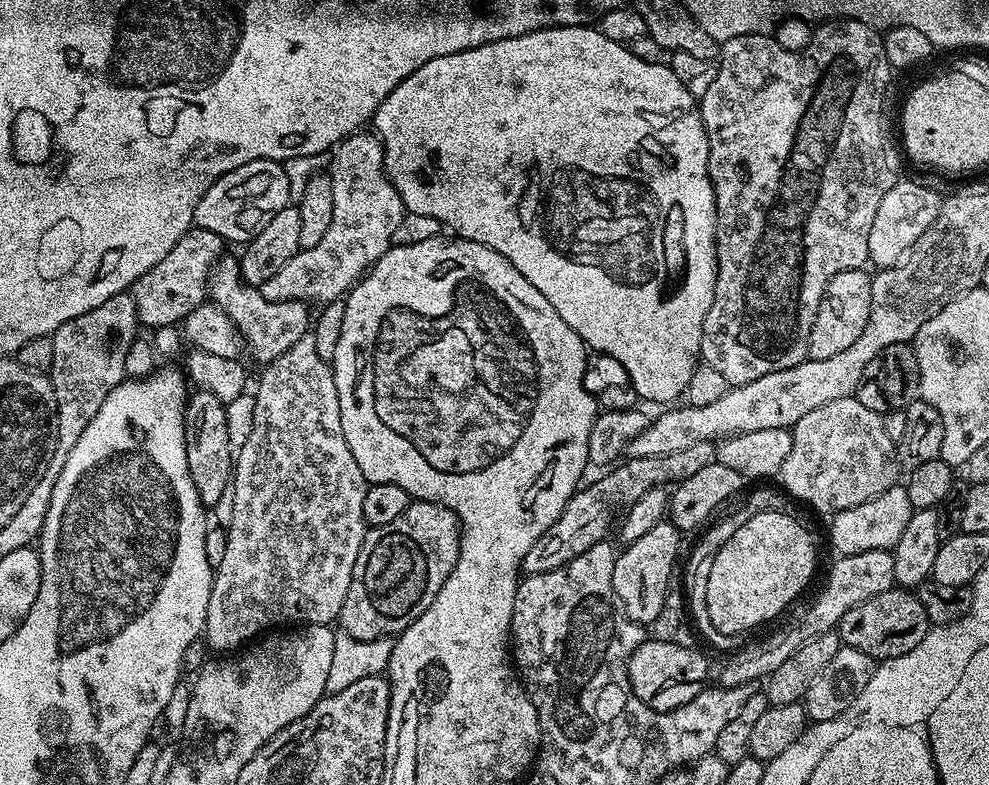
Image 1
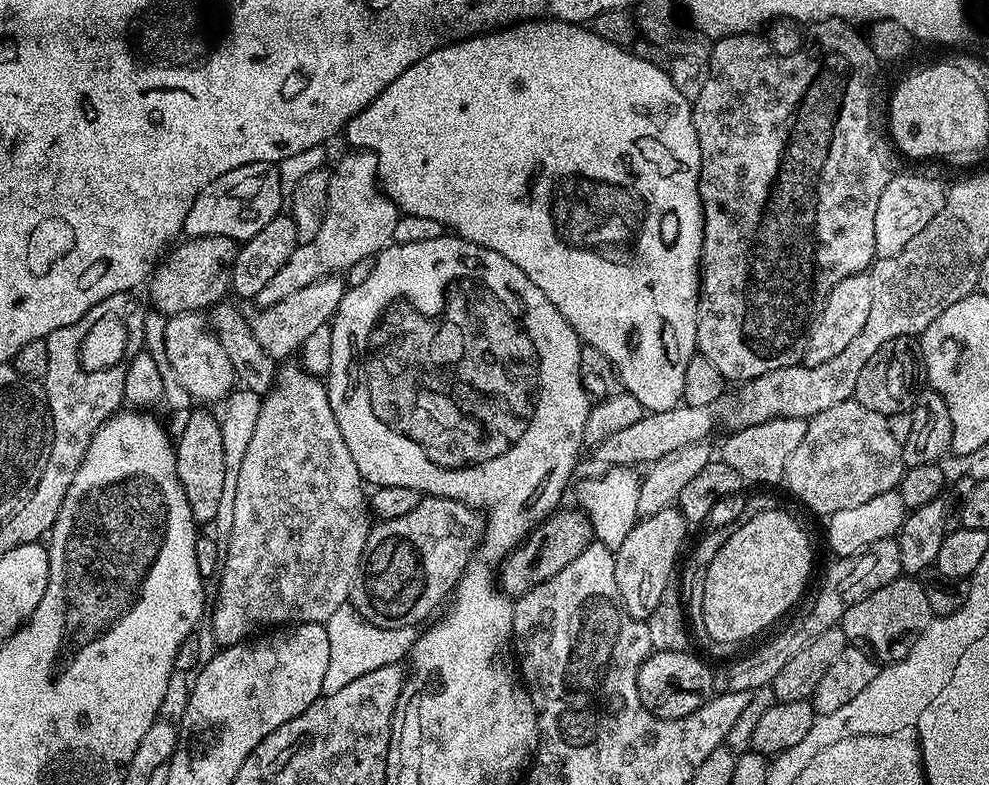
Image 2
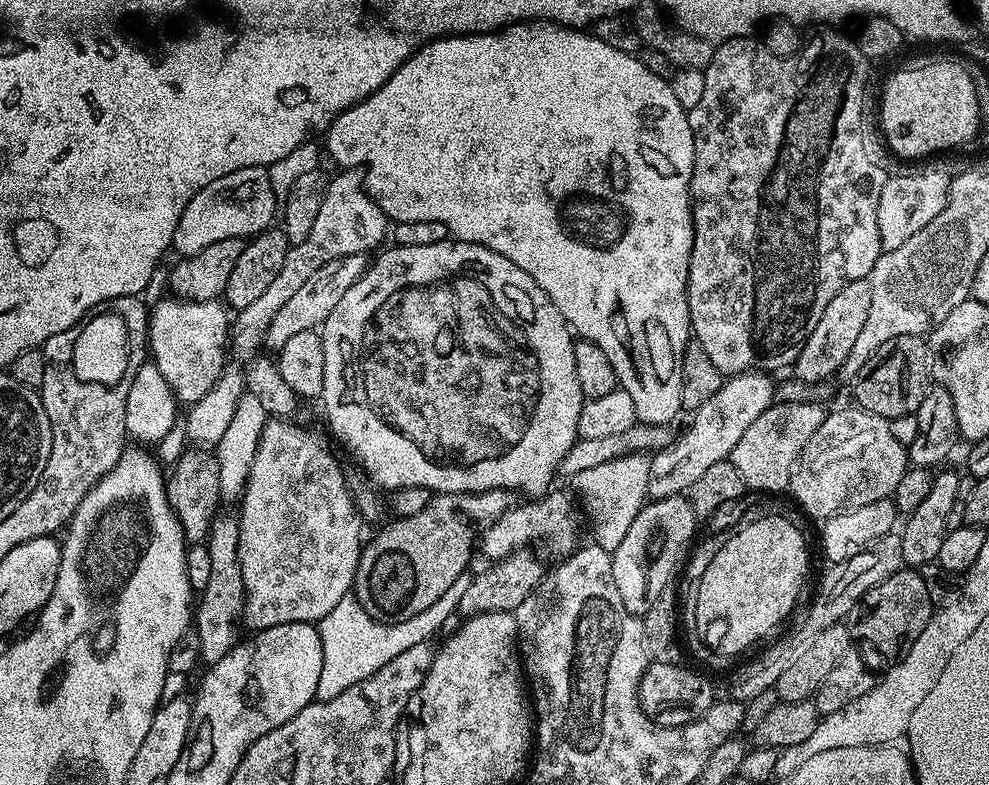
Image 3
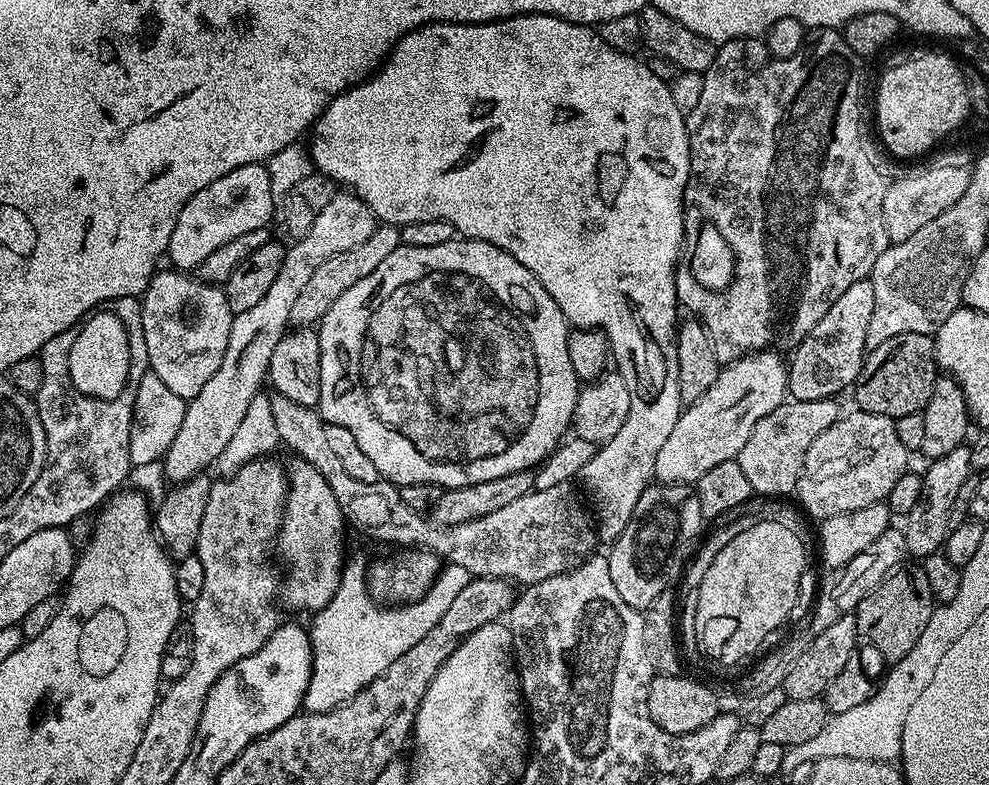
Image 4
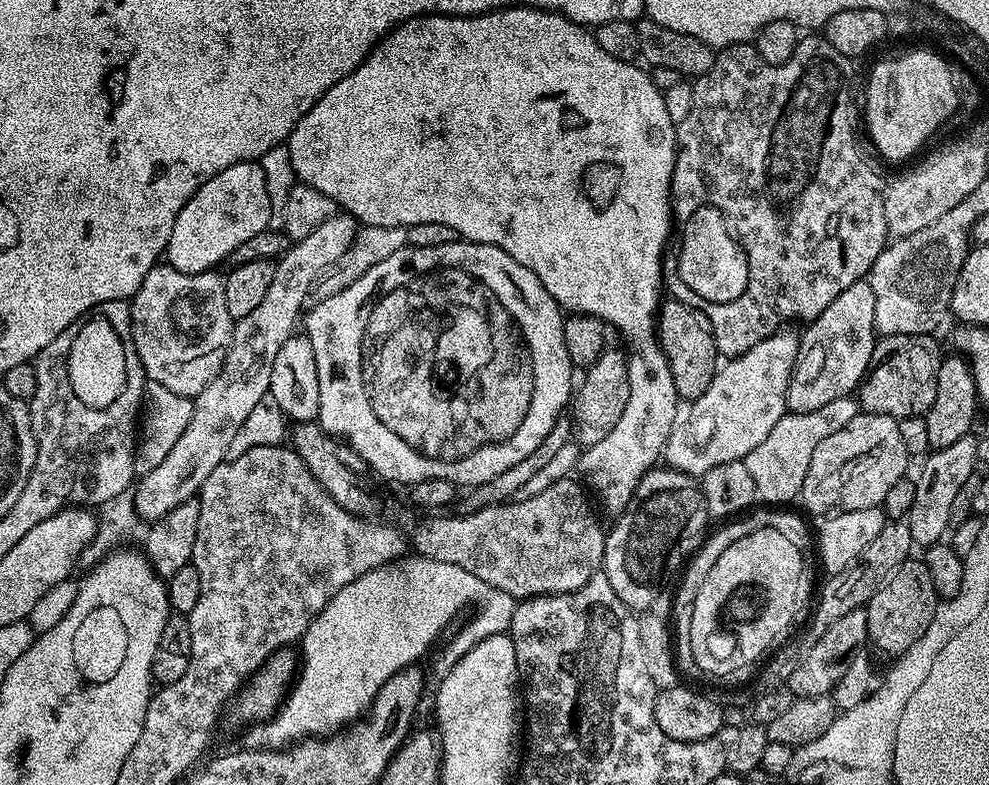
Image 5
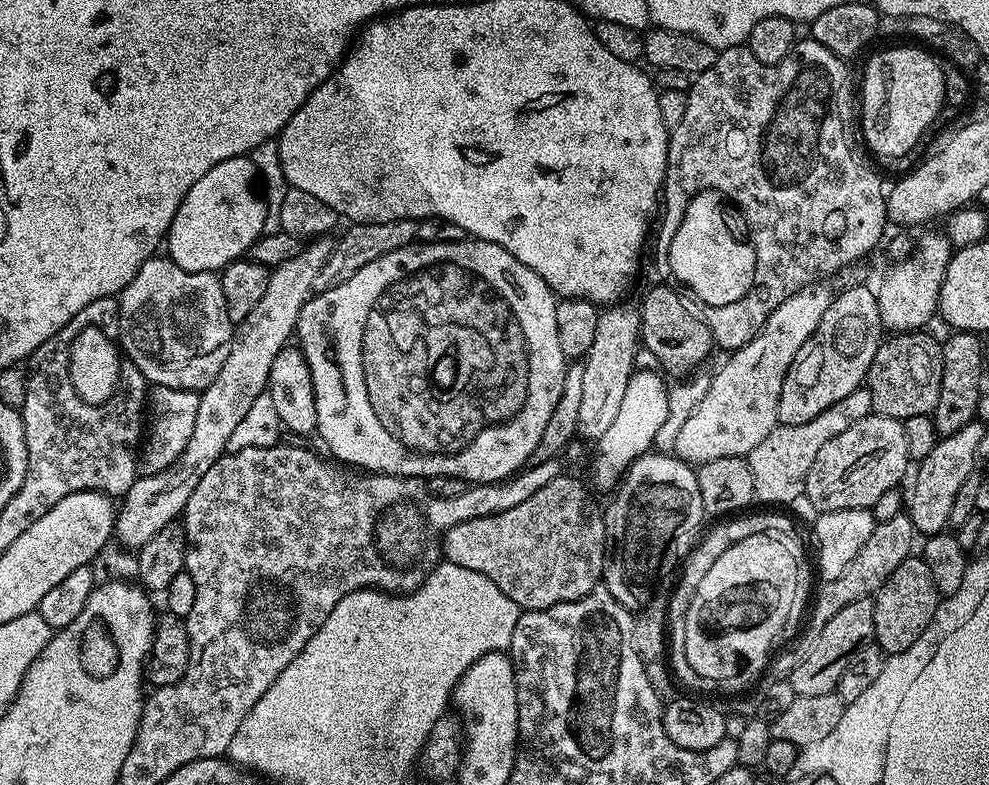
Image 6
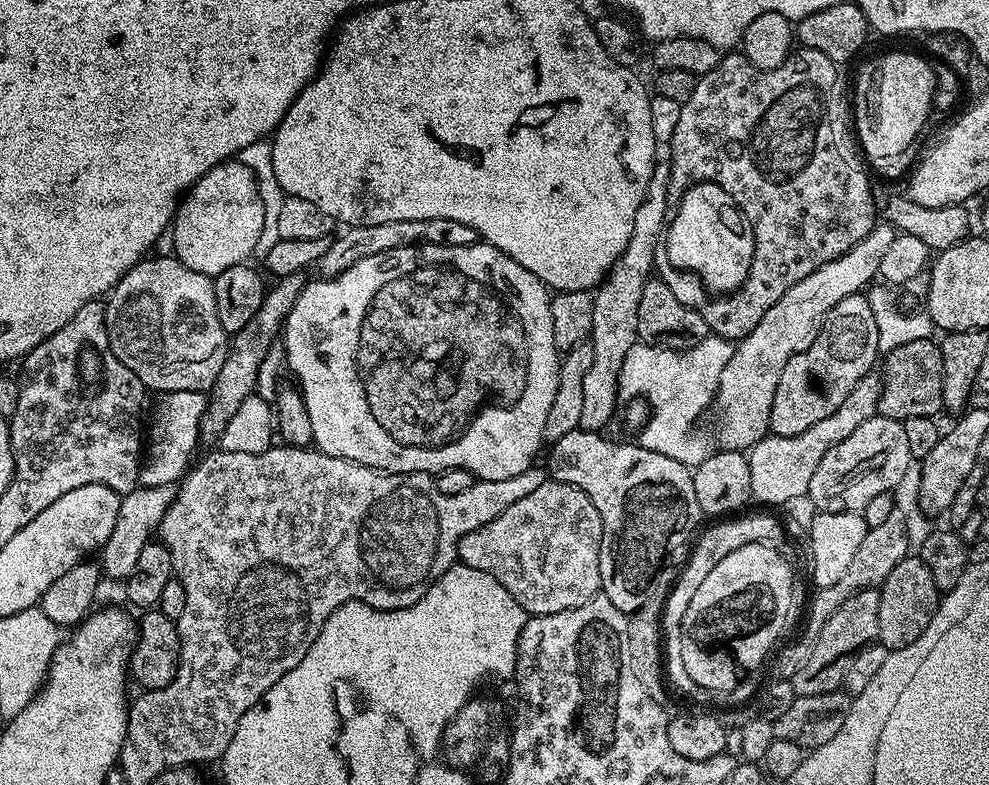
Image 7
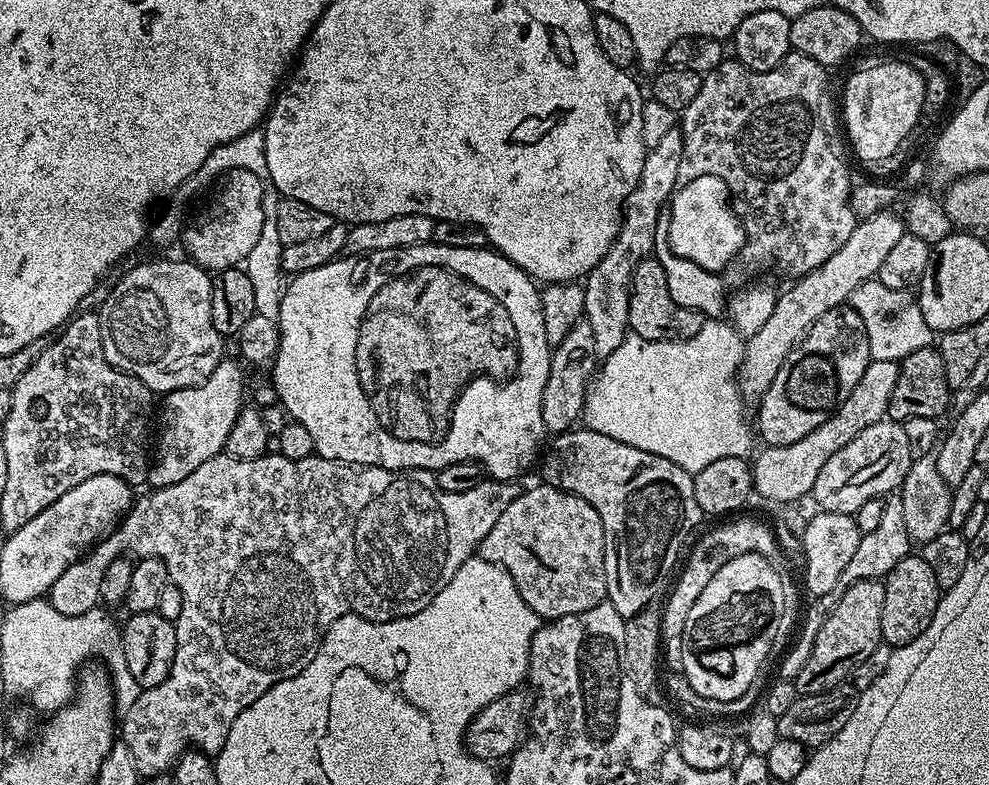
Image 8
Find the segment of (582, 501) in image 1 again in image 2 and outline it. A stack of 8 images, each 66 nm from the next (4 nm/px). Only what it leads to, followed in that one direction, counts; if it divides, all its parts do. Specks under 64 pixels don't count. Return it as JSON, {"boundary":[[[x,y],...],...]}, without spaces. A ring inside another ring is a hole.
{"boundary":[[[583,510],[576,512],[557,511],[548,517],[543,524],[528,533],[523,544],[519,544],[504,563],[498,568],[498,584],[505,596],[519,598],[525,596],[534,586],[546,582],[546,578],[554,578],[562,566],[570,566],[586,546],[594,542],[592,523]]]}

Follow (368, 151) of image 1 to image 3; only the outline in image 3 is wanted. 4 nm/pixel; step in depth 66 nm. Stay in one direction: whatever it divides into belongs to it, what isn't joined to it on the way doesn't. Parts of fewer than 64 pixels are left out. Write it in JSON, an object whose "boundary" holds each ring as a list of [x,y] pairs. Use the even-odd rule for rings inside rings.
{"boundary":[[[340,170],[328,181],[326,198],[322,198],[322,207],[318,210],[318,218],[314,218],[314,227],[300,244],[289,247],[286,262],[282,262],[282,270],[278,270],[278,278],[254,301],[251,306],[239,309],[230,324],[230,344],[234,349],[245,348],[248,354],[255,353],[256,347],[264,344],[264,335],[268,333],[270,322],[274,322],[274,314],[286,306],[302,290],[303,284],[310,282],[310,274],[326,262],[337,260],[350,254],[368,254],[371,248],[379,249],[385,243],[390,232],[390,221],[375,202],[368,196],[364,187],[364,172],[360,170]]]}

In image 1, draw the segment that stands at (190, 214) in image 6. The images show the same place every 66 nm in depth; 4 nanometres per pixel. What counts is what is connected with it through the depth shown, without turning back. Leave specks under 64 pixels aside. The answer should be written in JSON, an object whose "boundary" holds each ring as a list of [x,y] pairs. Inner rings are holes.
{"boundary":[[[255,160],[222,174],[218,182],[214,182],[202,194],[196,207],[195,227],[211,226],[214,234],[218,234],[225,242],[232,240],[237,246],[243,246],[252,240],[278,214],[278,210],[289,207],[290,182],[287,167],[278,160]]]}

